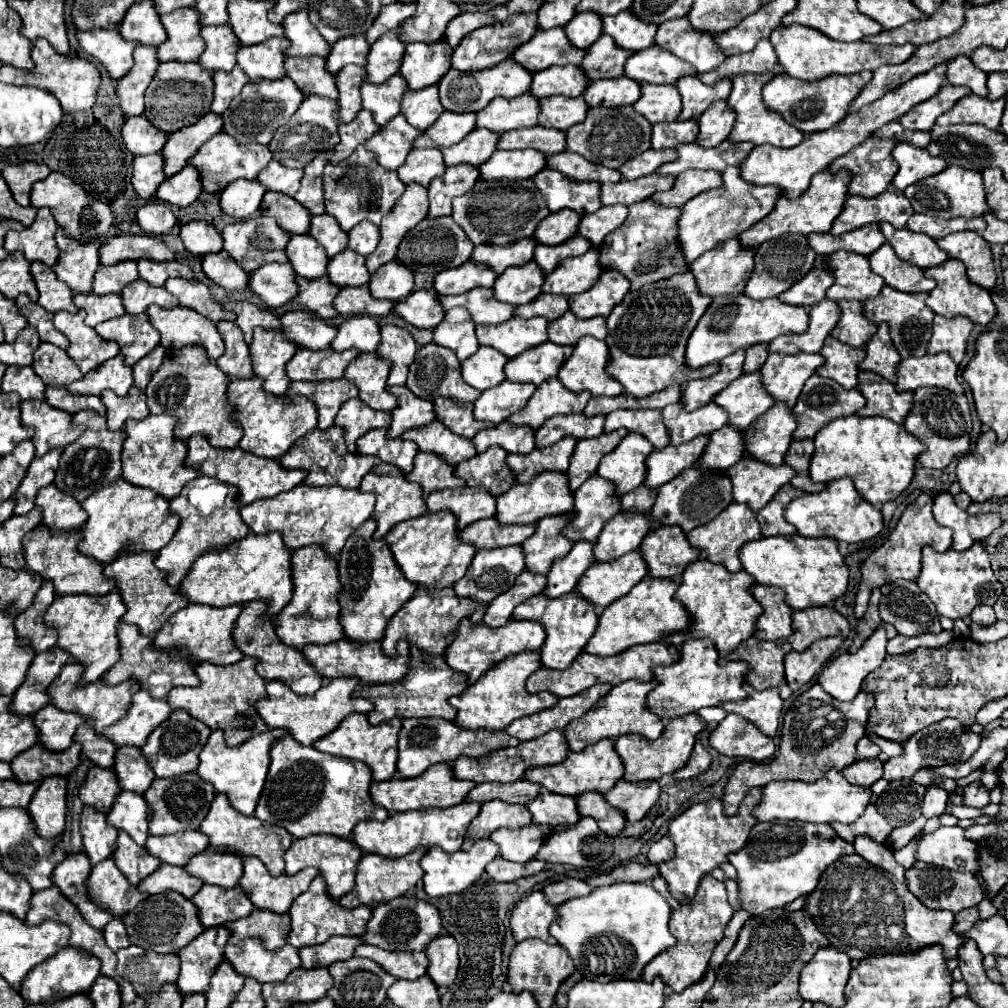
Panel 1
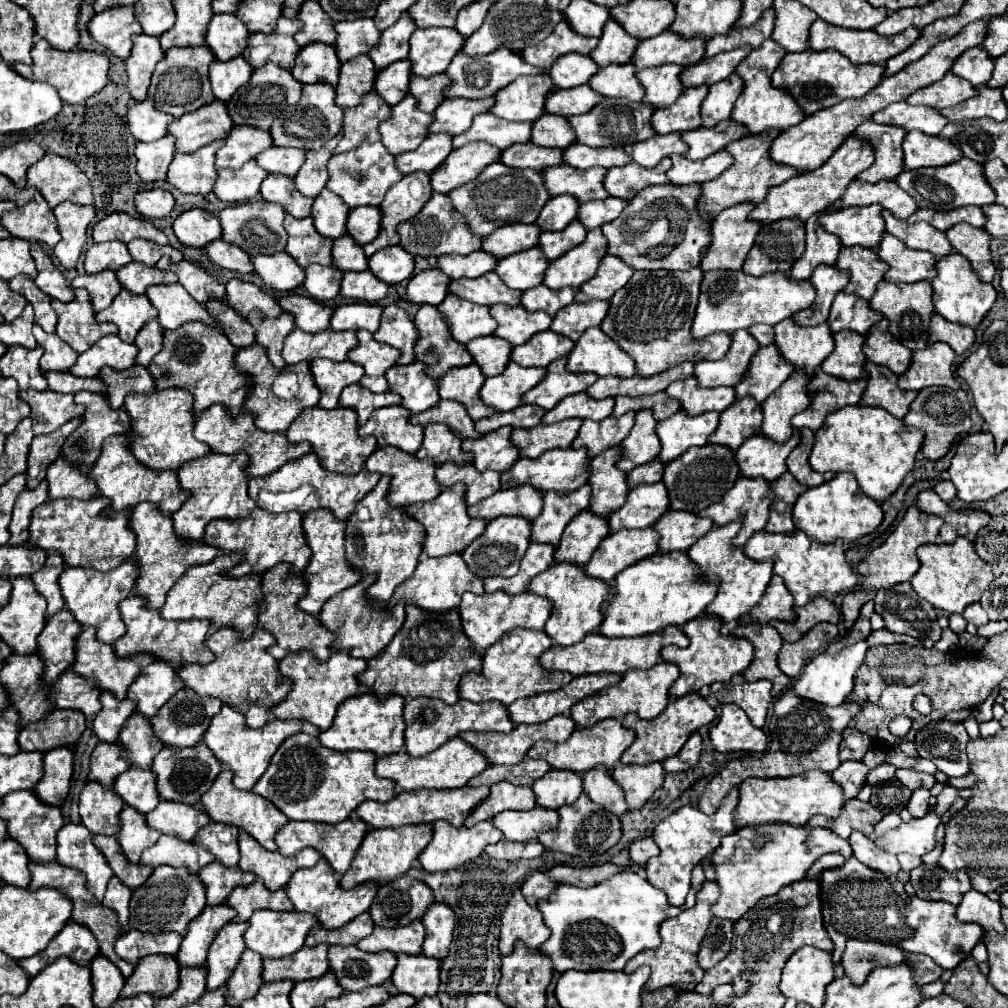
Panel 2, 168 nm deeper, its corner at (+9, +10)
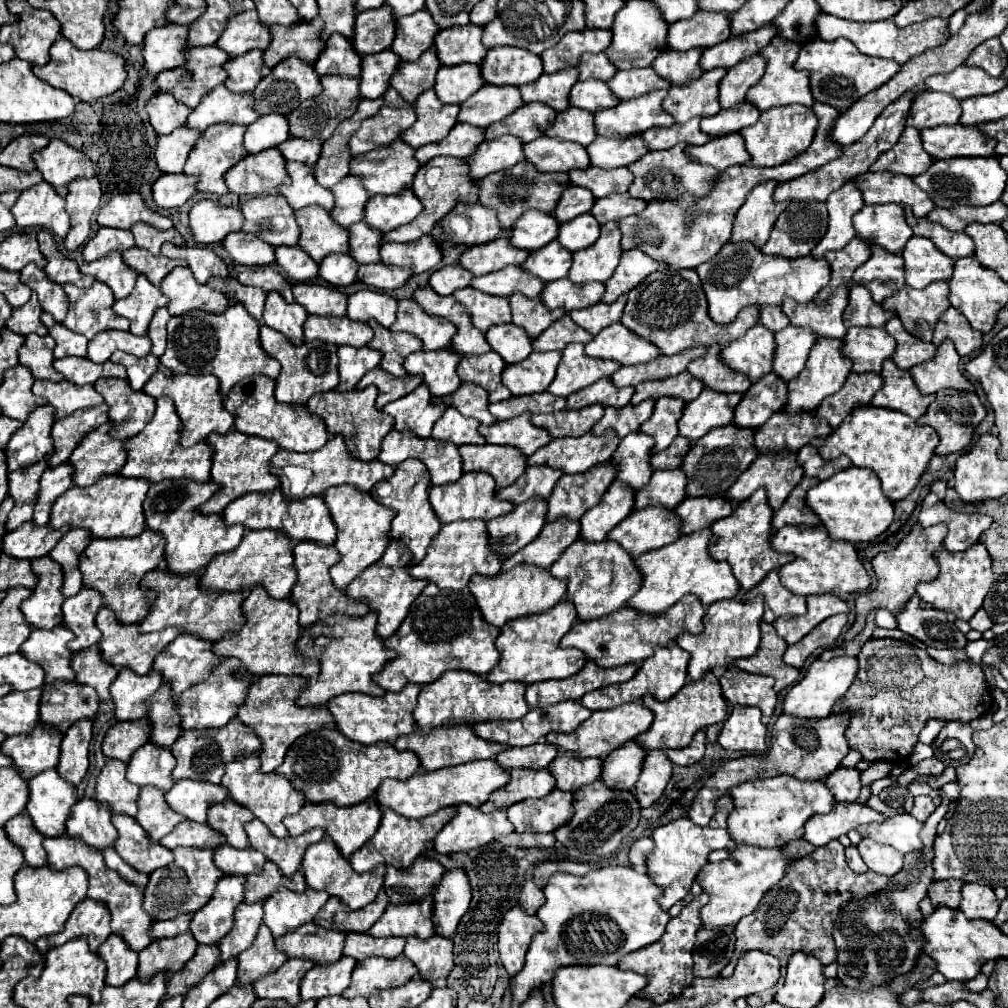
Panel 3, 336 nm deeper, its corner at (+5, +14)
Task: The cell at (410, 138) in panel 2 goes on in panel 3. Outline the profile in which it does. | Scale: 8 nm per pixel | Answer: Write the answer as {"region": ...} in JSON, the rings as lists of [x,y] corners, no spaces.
{"region":[[[429,89],[417,99],[415,111],[417,111],[415,125],[409,127],[401,135],[401,139],[417,149],[417,147],[423,147],[427,143],[435,143],[435,141],[441,141],[443,137],[447,137],[447,133],[457,123],[459,105],[441,103],[437,93],[433,89]]]}

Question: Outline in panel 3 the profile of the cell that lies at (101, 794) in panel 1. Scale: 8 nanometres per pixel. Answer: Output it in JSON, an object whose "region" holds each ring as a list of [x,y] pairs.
{"region":[[[147,717],[139,721],[119,721],[115,723],[103,741],[103,753],[109,759],[121,759],[129,763],[135,749],[147,743]]]}

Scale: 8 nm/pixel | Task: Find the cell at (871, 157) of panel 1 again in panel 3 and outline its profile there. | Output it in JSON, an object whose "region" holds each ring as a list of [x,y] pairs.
{"region":[[[907,127],[899,139],[899,143],[889,149],[887,153],[881,153],[879,159],[871,165],[871,171],[893,171],[903,173],[909,177],[915,177],[919,173],[925,173],[935,159],[925,153],[923,141],[919,141],[919,129]]]}

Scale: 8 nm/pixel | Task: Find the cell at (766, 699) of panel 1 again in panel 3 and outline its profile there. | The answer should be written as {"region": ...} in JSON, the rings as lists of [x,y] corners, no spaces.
{"region":[[[729,669],[721,677],[721,687],[723,687],[725,697],[737,705],[759,707],[763,711],[765,725],[769,723],[775,703],[777,703],[773,683],[775,681],[771,681],[771,677],[755,677],[751,673],[743,673],[737,669]]]}

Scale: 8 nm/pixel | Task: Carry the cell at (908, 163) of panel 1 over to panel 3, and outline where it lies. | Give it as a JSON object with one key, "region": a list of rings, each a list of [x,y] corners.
{"region":[[[941,125],[921,131],[923,147],[935,159],[949,157],[999,157],[995,153],[995,139],[981,133],[977,127]]]}

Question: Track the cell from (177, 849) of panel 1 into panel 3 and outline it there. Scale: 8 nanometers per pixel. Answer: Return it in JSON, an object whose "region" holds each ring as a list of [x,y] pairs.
{"region":[[[183,779],[175,781],[171,791],[167,791],[169,807],[197,823],[205,823],[207,809],[223,799],[227,799],[227,789],[221,785],[211,785],[209,781]]]}

